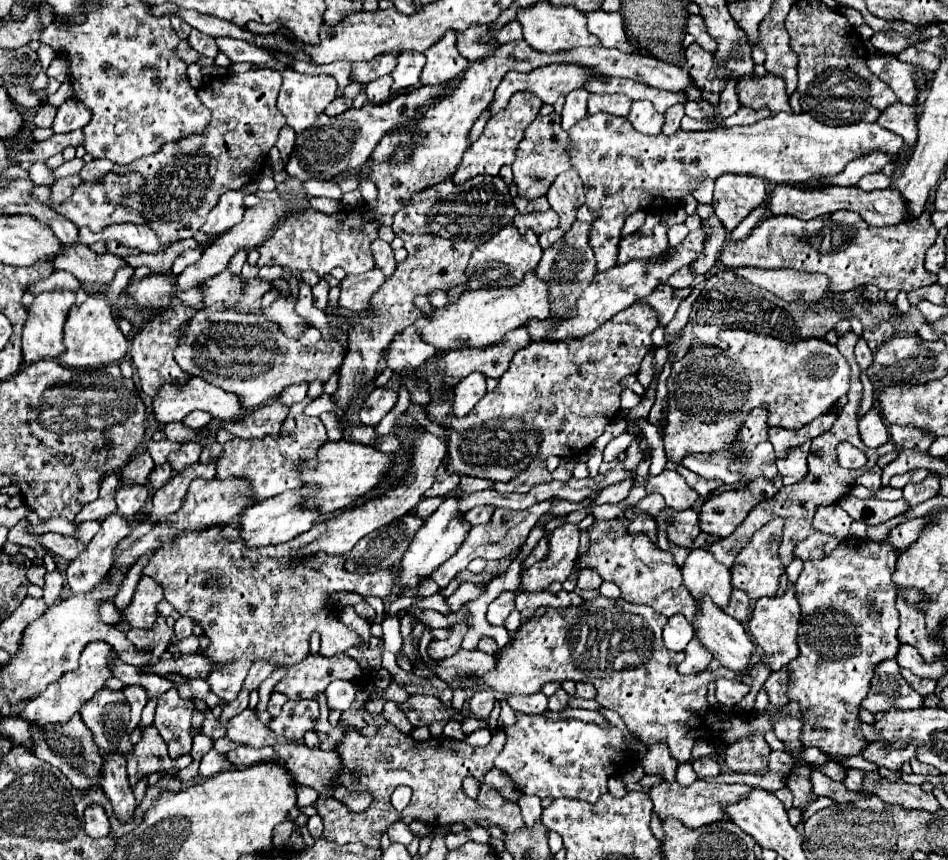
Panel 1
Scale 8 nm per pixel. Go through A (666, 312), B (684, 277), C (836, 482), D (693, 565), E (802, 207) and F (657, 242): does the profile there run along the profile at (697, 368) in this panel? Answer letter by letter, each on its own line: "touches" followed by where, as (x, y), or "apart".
A: apart
B: apart
C: touches (848, 366)
D: apart
E: apart
F: apart

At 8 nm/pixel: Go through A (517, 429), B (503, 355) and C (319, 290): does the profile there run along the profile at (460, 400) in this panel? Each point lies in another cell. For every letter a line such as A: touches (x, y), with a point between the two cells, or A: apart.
A: touches (471, 410)
B: touches (469, 374)
C: apart

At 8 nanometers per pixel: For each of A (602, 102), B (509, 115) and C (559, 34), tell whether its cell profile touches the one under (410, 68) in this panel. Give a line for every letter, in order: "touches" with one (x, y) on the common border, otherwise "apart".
A: apart
B: apart
C: apart

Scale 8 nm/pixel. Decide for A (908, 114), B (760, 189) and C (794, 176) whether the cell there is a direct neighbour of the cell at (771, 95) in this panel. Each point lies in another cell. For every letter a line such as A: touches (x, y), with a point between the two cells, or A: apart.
A: apart
B: apart
C: touches (781, 112)

